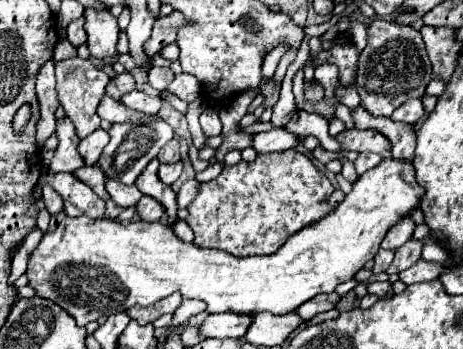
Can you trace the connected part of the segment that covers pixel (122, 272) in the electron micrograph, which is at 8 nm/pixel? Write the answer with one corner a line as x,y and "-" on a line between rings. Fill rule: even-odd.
384,158
378,168
364,172
356,182
350,194
346,194
344,202
334,208
322,220
302,228
274,254
268,256
248,256
236,258
222,250
206,250
196,244
182,242
168,224
162,222
142,222
142,220
110,220
98,218
90,220
82,218
64,218
56,230
46,232
38,246
32,250
28,258
28,284
34,288
36,296
58,302
78,326
86,326
92,320
100,320
102,316
118,314
128,310
134,304
152,306
154,302
170,296
170,292
180,292
184,298
198,298
208,304
208,312
234,312
234,314
256,314
256,312
272,312
286,314
296,310
306,300
314,298
322,292
334,292
338,284
348,282
354,274
374,258
380,250
380,242
386,232
402,218
408,216
414,208
418,208
422,194
422,186
416,182
412,162

